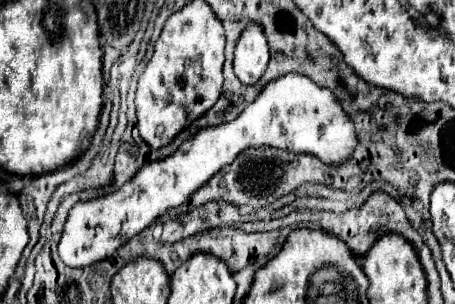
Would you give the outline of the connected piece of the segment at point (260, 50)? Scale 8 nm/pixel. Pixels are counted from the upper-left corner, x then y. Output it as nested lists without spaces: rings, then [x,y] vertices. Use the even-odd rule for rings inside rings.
[[[248,24],[236,46],[236,56],[234,56],[236,76],[246,86],[256,84],[264,74],[268,60],[270,60],[270,52],[264,30],[258,24]]]

